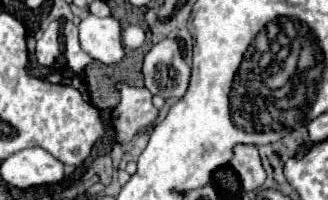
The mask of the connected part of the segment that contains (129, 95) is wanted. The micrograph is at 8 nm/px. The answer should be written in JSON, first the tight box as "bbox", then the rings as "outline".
{"bbox":[114,84,158,142],"outline":[[[118,84],[120,104],[116,106],[114,130],[120,142],[130,142],[140,130],[152,130],[148,124],[154,122],[158,110],[152,104],[152,94],[148,88],[132,88],[128,84]]]}

